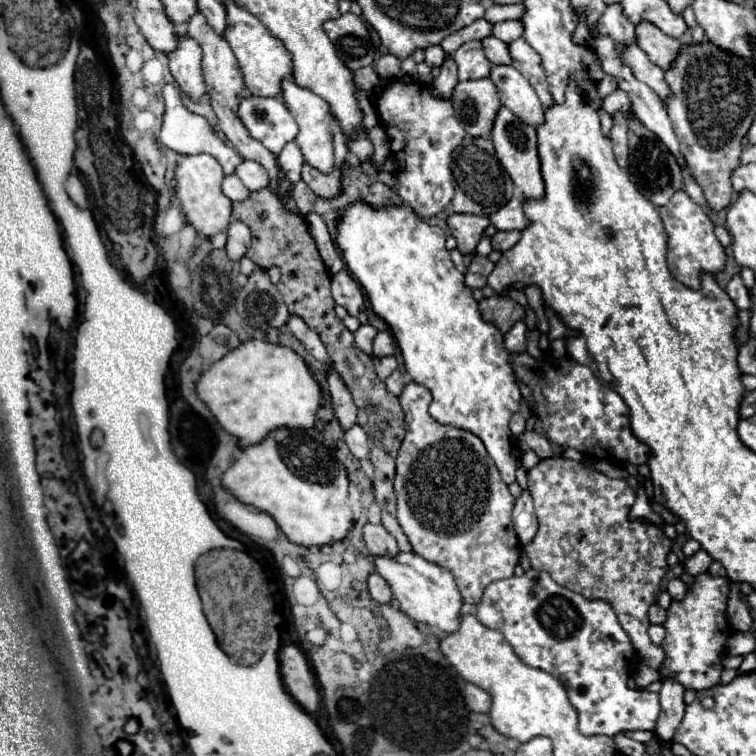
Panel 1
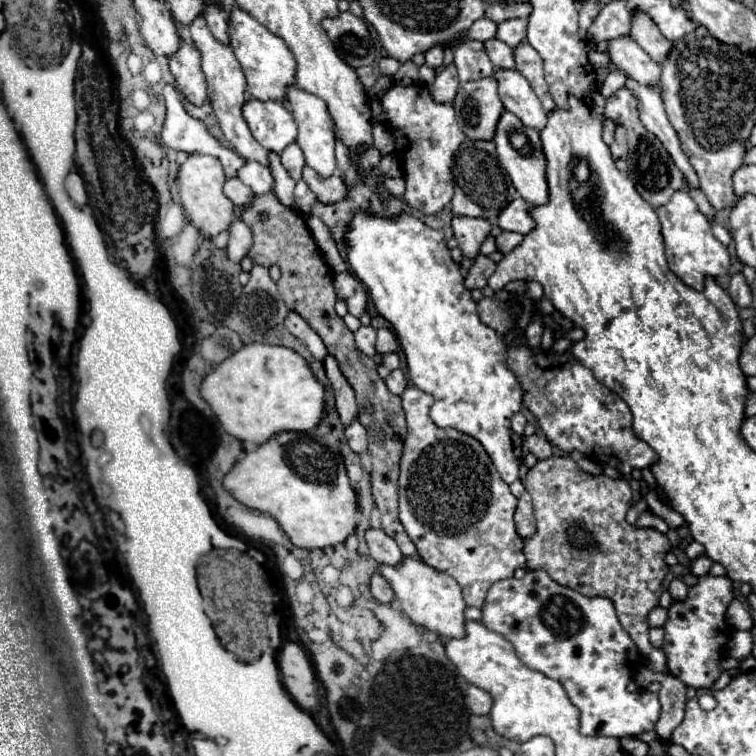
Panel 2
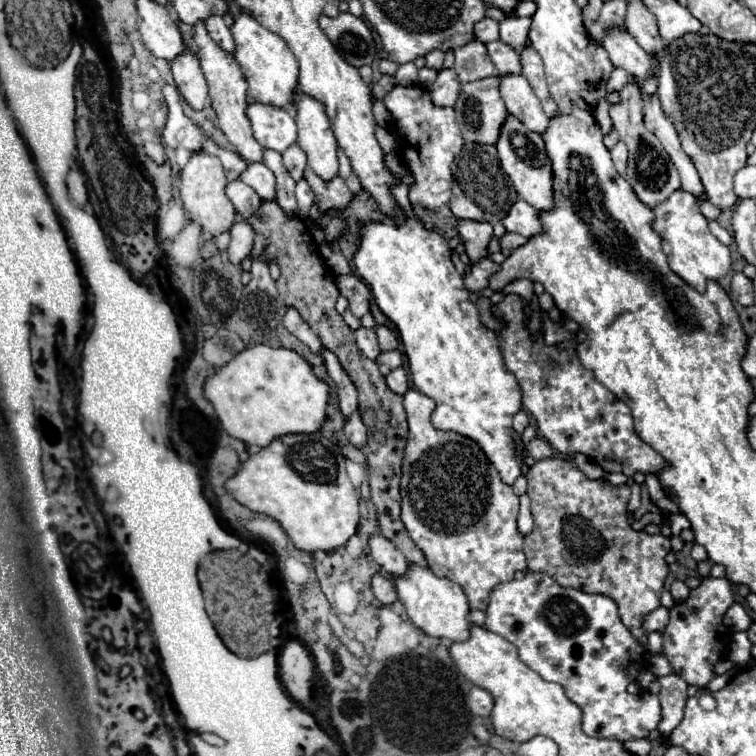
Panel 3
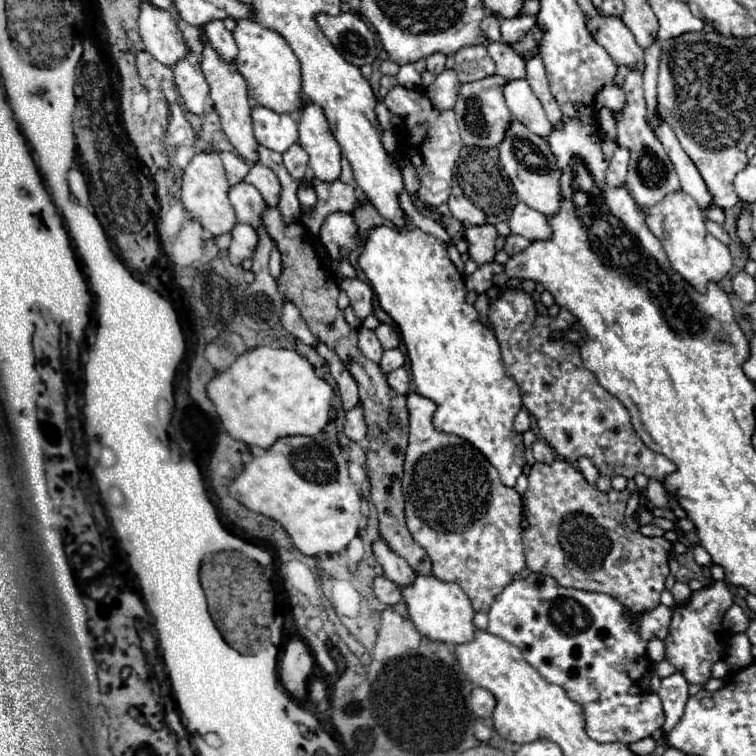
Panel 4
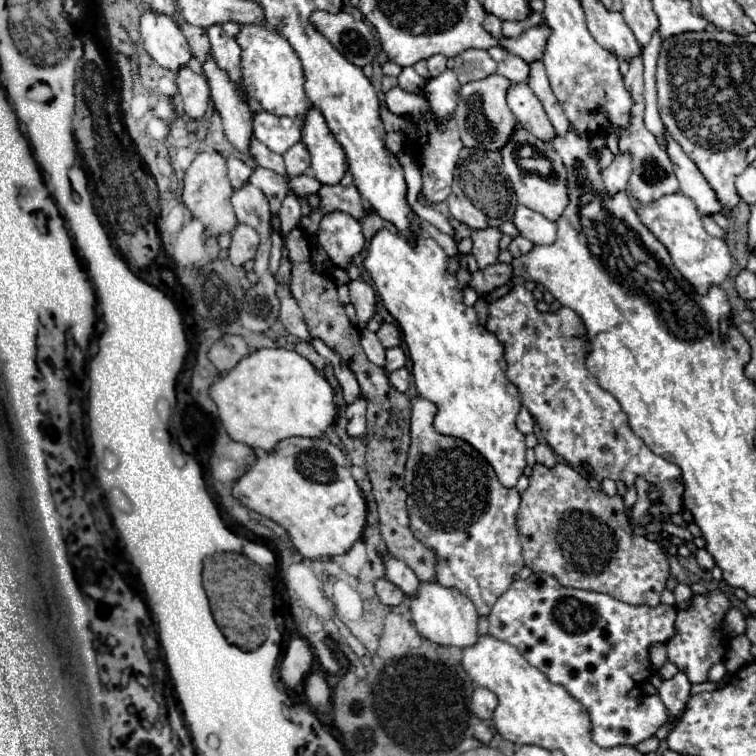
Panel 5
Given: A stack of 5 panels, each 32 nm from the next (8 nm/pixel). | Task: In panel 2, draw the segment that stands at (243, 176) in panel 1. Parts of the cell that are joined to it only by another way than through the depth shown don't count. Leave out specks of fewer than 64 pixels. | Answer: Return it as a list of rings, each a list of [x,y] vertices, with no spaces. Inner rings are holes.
[[[246,162],[240,170],[238,170],[238,178],[248,186],[252,188],[254,194],[264,194],[264,192],[270,192],[272,186],[274,186],[274,178],[272,178],[272,172],[258,164],[258,162]]]

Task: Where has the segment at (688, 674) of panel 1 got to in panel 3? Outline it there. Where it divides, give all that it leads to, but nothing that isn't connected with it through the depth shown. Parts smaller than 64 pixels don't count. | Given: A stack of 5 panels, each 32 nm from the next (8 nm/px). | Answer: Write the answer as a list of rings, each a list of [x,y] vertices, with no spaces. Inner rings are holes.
[[[702,578],[700,586],[690,590],[690,596],[670,608],[670,622],[664,630],[662,652],[668,658],[674,674],[678,674],[688,686],[706,688],[716,678],[714,666],[722,660],[726,650],[726,626],[722,622],[726,610],[734,602],[732,582],[728,578]]]

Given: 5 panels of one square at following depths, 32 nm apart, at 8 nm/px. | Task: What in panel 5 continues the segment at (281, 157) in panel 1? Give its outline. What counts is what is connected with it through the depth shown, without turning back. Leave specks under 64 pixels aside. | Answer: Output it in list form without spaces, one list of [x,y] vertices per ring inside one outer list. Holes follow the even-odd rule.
[[[302,142],[294,144],[286,154],[284,154],[284,164],[290,176],[300,176],[304,172],[308,172],[308,164],[310,164],[310,156],[308,150],[304,148]]]

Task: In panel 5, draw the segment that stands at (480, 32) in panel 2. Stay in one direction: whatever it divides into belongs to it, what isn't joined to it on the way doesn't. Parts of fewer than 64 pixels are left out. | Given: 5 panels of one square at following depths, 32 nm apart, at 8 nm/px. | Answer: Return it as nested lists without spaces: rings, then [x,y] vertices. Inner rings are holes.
[[[486,14],[482,26],[484,26],[484,30],[486,30],[490,36],[494,36],[494,38],[500,40],[500,36],[502,36],[502,22],[500,22],[494,14]]]

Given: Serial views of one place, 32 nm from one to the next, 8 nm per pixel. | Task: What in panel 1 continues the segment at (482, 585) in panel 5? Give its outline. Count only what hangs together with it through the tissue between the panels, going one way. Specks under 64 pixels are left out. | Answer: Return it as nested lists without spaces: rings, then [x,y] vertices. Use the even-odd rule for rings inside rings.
[[[408,382],[400,396],[400,404],[406,414],[406,438],[402,440],[402,446],[398,450],[394,478],[394,492],[398,500],[398,524],[406,534],[408,542],[412,544],[412,550],[420,552],[420,556],[424,556],[426,560],[444,564],[456,578],[454,582],[460,594],[470,604],[478,604],[488,584],[502,578],[510,578],[514,574],[514,568],[520,564],[522,546],[512,526],[514,498],[508,492],[508,486],[502,482],[494,460],[484,450],[482,440],[468,430],[438,424],[428,414],[430,402],[432,396],[428,388],[418,382]]]

